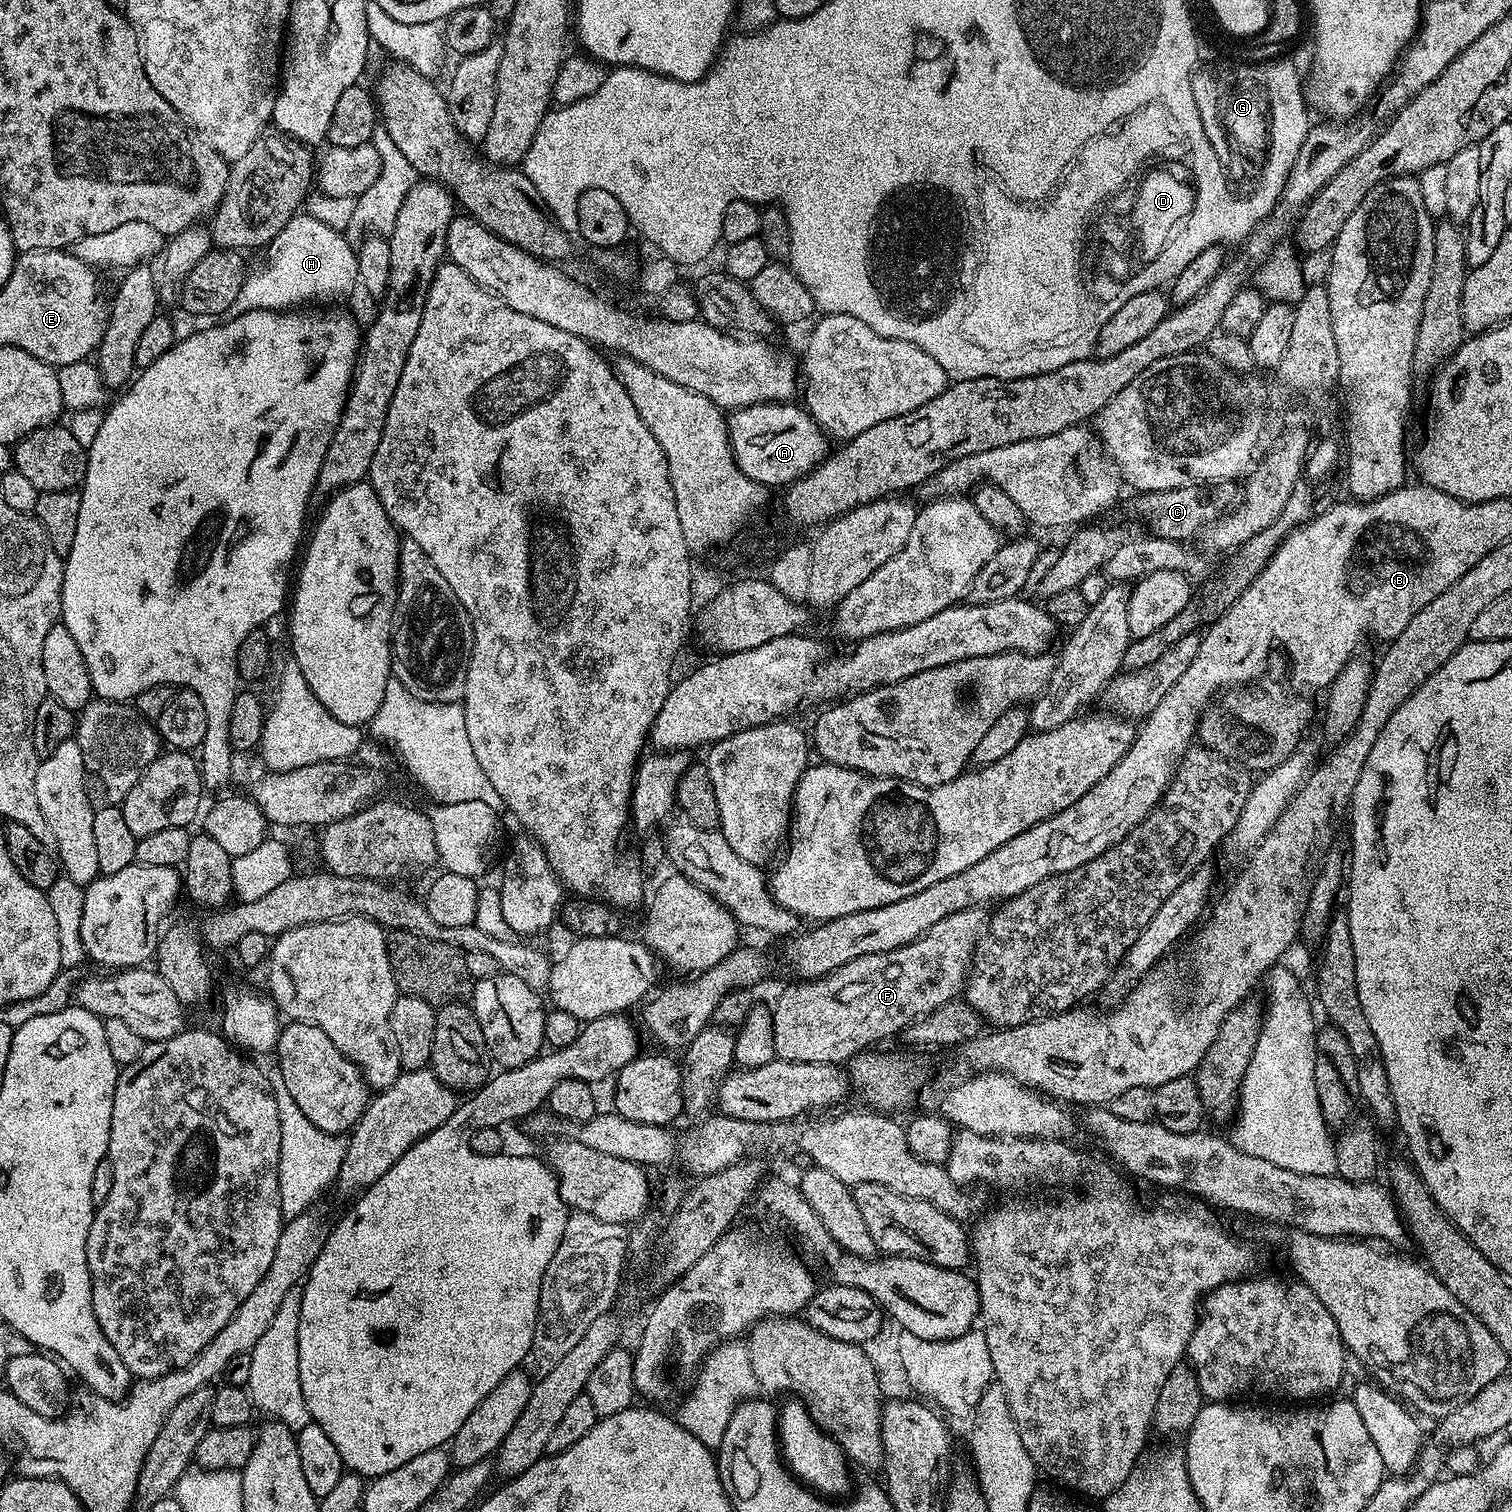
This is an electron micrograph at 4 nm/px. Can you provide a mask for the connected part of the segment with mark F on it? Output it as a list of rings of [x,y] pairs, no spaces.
[[[983,907],[967,908],[966,910],[958,910],[954,914],[950,914],[950,918],[942,918],[942,922],[934,922],[934,926],[930,926],[930,930],[925,932],[923,936],[919,936],[914,942],[910,942],[906,946],[898,946],[894,950],[886,950],[878,954],[862,954],[858,958],[854,958],[850,962],[846,962],[841,968],[835,968],[834,971],[826,976],[809,979],[807,982],[798,982],[802,984],[792,984],[789,988],[784,988],[780,992],[780,997],[776,1000],[776,1006],[771,1009],[773,1018],[773,1034],[774,1034],[774,1050],[777,1057],[781,1060],[789,1060],[790,1062],[818,1062],[819,1064],[838,1064],[847,1065],[853,1056],[858,1053],[871,1049],[879,1040],[884,1040],[887,1036],[903,1033],[904,1029],[913,1024],[915,1020],[920,1020],[924,1016],[929,1016],[934,1010],[938,1010],[938,1006],[942,1006],[946,1002],[957,999],[965,991],[966,981],[970,975],[970,969],[974,964],[974,957],[978,951],[978,945],[981,943],[982,937],[986,932],[986,912]]]

